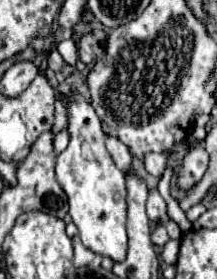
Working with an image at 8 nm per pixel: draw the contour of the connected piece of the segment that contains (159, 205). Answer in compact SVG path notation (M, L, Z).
M154 189L148 193L148 201L146 201L146 209L148 209L148 217L154 223L166 223L168 215L166 215L166 201L162 199L162 195Z

